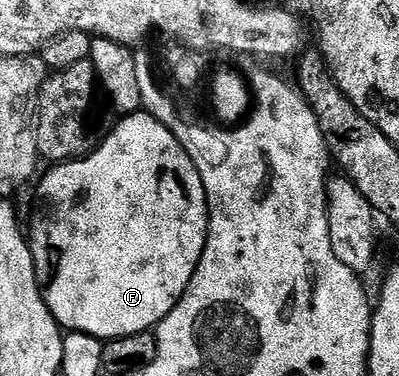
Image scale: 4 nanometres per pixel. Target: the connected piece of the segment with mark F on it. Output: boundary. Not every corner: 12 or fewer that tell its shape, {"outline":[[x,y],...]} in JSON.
{"outline":[[143,109],[48,169],[30,227],[65,332],[152,331],[208,236]]}

